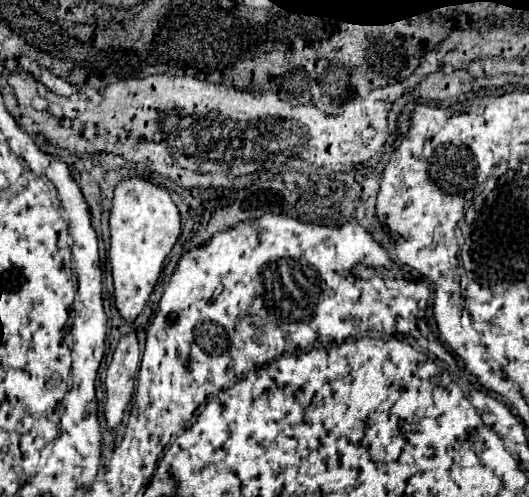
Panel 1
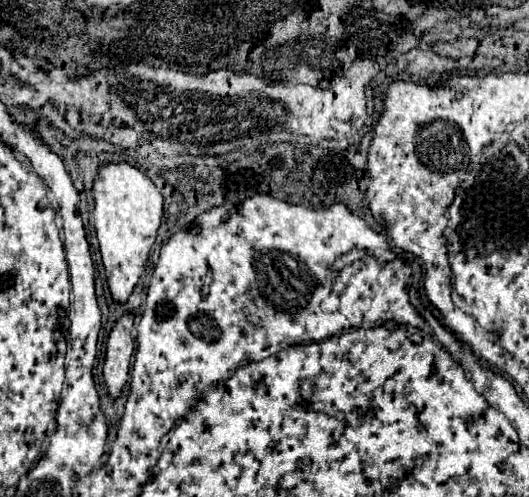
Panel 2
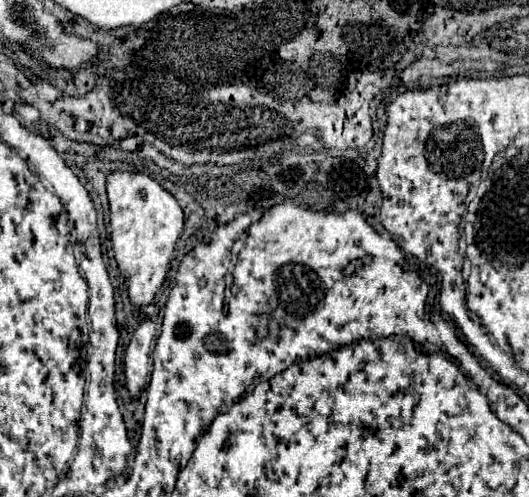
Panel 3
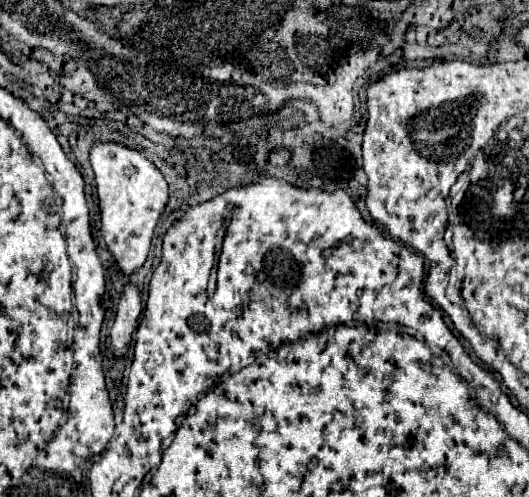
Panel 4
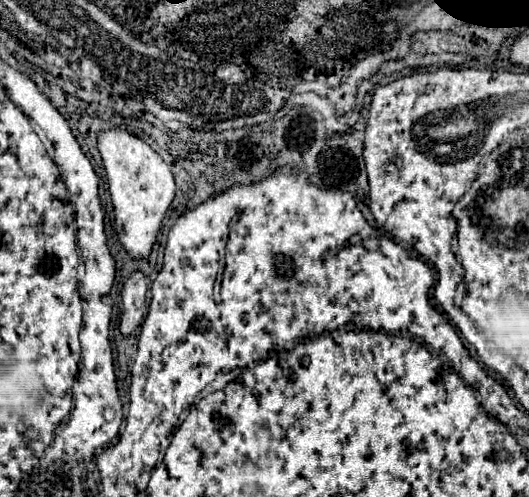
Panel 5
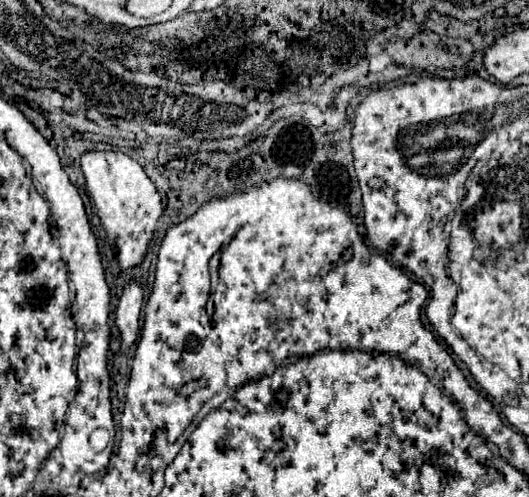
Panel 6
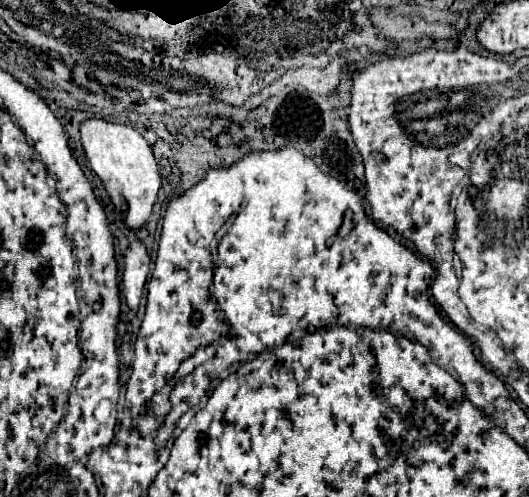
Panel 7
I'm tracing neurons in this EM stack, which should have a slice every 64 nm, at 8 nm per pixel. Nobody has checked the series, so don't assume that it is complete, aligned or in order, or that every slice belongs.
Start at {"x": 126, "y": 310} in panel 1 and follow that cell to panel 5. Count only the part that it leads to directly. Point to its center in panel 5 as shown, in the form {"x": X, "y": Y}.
{"x": 141, "y": 185}

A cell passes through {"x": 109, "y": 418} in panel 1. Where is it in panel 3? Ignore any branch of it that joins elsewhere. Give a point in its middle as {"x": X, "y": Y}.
{"x": 137, "y": 362}

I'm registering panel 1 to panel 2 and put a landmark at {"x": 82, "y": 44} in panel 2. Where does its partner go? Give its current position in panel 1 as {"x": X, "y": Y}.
{"x": 98, "y": 52}

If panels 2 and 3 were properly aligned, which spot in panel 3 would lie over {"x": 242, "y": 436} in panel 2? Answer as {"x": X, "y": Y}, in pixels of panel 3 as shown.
{"x": 260, "y": 454}

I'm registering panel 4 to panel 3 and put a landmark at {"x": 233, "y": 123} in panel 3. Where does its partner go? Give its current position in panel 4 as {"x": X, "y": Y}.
{"x": 221, "y": 106}

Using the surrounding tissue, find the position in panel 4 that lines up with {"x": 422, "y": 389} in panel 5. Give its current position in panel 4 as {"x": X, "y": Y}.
{"x": 414, "y": 383}

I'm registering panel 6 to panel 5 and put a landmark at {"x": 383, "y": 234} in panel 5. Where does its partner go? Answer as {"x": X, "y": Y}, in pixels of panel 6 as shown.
{"x": 376, "y": 254}

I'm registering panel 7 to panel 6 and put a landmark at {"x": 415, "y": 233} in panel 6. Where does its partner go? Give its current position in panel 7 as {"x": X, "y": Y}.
{"x": 418, "y": 209}

